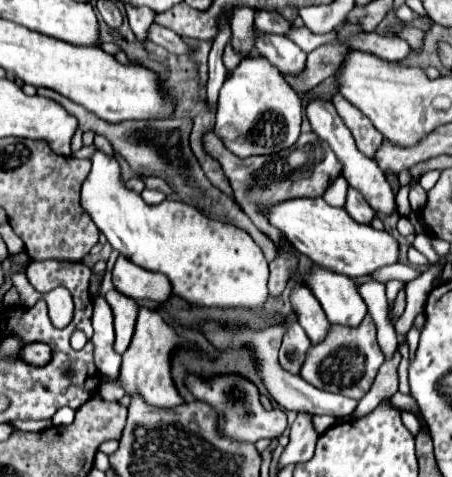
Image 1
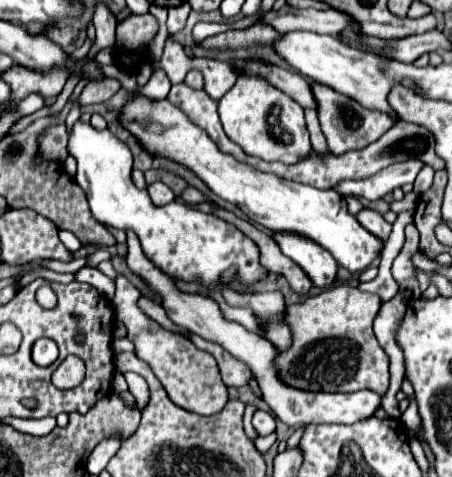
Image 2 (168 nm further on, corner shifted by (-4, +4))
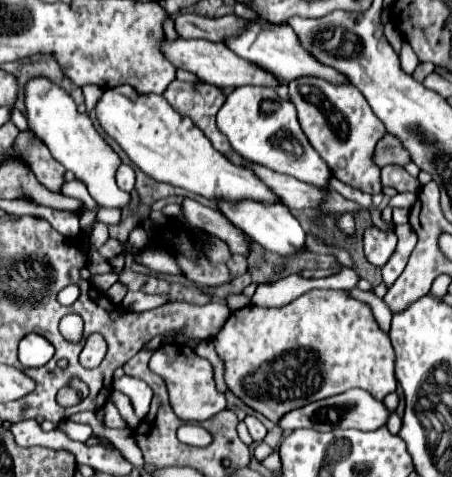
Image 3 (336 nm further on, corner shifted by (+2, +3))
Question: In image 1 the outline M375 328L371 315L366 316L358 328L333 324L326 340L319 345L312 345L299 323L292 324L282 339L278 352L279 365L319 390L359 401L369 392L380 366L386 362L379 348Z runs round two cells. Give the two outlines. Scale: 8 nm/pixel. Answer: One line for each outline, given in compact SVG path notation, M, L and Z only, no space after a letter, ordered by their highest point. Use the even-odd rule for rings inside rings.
M371 315L366 316L358 328L331 325L326 340L319 345L311 345L300 377L319 390L361 400L369 392L380 366L386 362L375 328Z
M299 323L292 324L282 339L282 345L278 352L279 365L291 375L300 376L302 366L306 363L306 358L310 353L311 345L311 340Z

